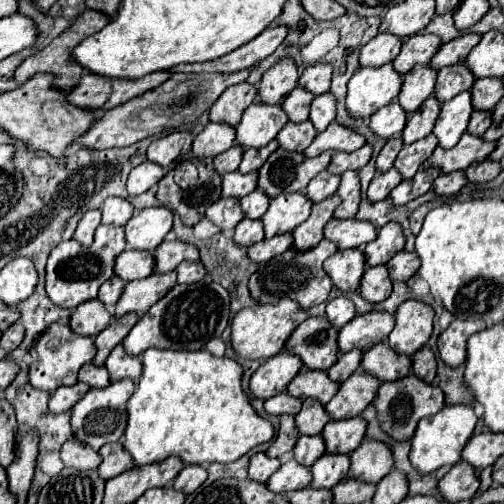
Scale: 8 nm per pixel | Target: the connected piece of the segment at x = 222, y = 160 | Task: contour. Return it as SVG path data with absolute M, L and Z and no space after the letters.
M239 144L231 146L227 152L221 152L219 156L215 156L213 164L215 164L215 170L219 174L227 174L227 172L235 172L241 164L241 156L243 156L243 148L239 148Z

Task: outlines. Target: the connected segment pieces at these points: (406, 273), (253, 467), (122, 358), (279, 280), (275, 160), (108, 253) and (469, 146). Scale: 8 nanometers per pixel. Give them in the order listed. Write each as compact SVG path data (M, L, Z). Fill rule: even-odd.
M399 252L387 262L387 268L393 280L407 282L419 270L419 256L415 252Z
M257 452L251 456L251 462L249 462L249 478L257 482L267 482L279 466L281 462L277 458L267 458L265 452Z
M119 344L119 346L113 348L113 352L109 354L105 366L107 366L109 374L111 374L111 380L131 378L133 382L137 382L139 376L141 376L141 370L143 370L141 358L139 356L129 356L125 352L123 344Z
M321 240L319 246L307 250L307 252L293 252L291 260L269 260L259 264L257 272L249 278L249 290L251 296L261 304L277 304L281 296L289 296L301 304L301 308L311 308L329 298L329 292L333 288L331 278L323 270L323 262L337 252L337 244L331 240Z
M279 148L259 168L259 188L269 198L275 198L283 192L305 190L309 180L327 168L327 164L331 162L331 154L333 152L323 152L315 158L307 158L303 156L303 152L289 152L287 158L287 150Z
M101 224L95 232L95 242L89 248L83 248L77 240L65 240L59 242L47 260L47 296L51 302L59 308L77 308L81 302L87 302L91 298L97 298L97 292L103 282L113 278L113 266L119 252L123 252L127 246L125 242L125 230L123 226L105 226ZM113 232L117 232L113 236Z
M465 132L457 146L443 152L441 158L433 158L433 164L439 166L445 174L453 170L465 170L473 162L485 160L495 150L495 142L487 142L479 136L471 136Z

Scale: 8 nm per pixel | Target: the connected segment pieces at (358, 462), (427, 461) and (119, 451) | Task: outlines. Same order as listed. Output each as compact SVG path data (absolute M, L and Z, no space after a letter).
M365 438L361 446L349 456L351 456L349 476L359 478L363 482L377 484L383 476L387 476L393 470L393 452L387 444L379 440Z
M453 404L453 406L443 406L435 416L427 416L419 420L415 436L413 436L413 446L409 460L419 472L433 472L443 466L453 466L461 460L461 450L467 444L467 440L473 436L477 424L477 416L473 414L473 408L469 404Z
M111 442L105 444L99 454L103 456L101 466L97 468L99 476L103 480L109 480L113 476L119 476L127 470L131 470L131 456L127 456L127 452L123 452L123 444L121 442Z

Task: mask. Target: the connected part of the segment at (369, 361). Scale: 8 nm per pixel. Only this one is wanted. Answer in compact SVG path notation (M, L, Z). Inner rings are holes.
M379 342L363 352L361 368L385 382L393 382L411 372L411 358L399 356L387 342Z

